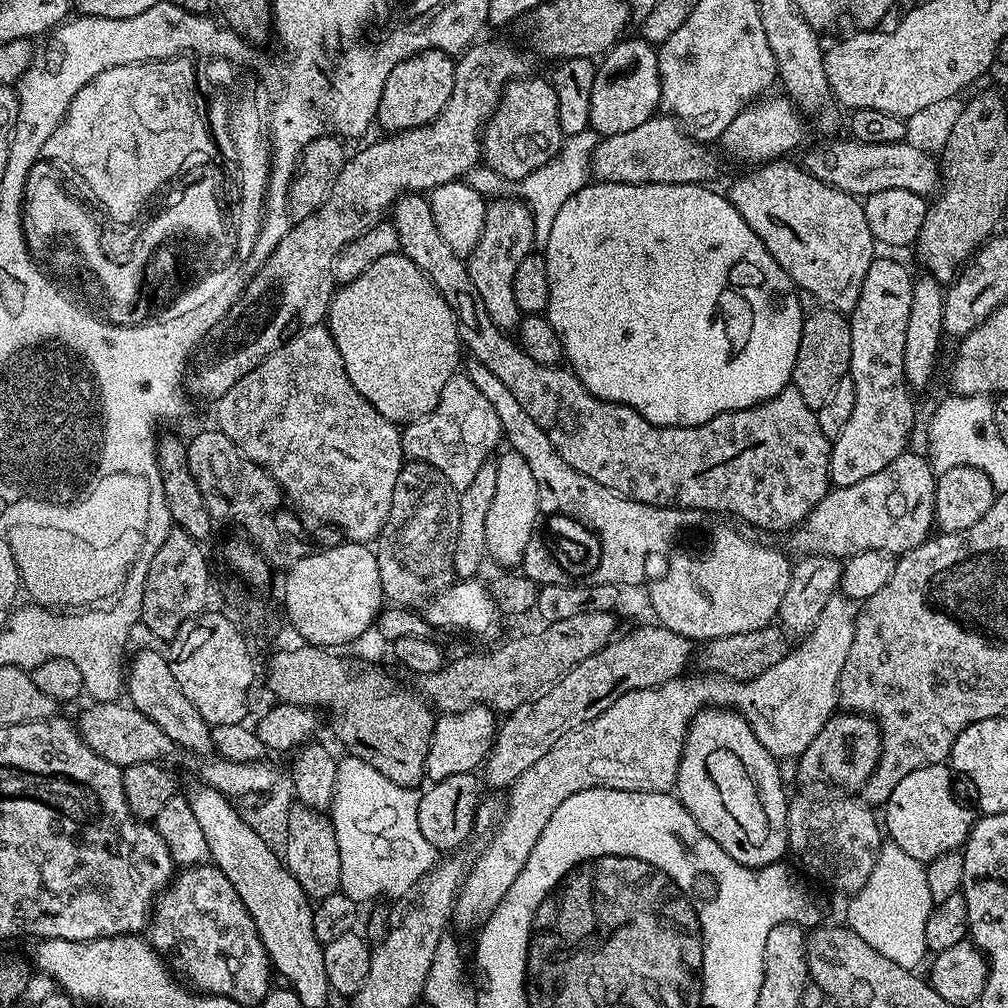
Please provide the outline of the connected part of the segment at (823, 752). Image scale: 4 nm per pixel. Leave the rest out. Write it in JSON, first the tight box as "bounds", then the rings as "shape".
{"bounds":[796,711,880,786],"shape":[[[841,711],[833,714],[818,730],[818,738],[806,746],[806,750],[798,757],[800,764],[796,772],[800,775],[804,786],[863,786],[866,778],[874,774],[880,757],[880,728],[870,716],[858,712]]]}

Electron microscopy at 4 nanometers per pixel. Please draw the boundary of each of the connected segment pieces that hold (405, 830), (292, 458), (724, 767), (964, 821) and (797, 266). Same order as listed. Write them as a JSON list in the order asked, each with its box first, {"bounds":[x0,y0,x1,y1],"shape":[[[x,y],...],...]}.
[{"bounds":[330,755,438,906],"shape":[[[345,755],[337,763],[330,805],[332,829],[340,855],[340,887],[358,906],[379,896],[405,896],[438,862],[438,853],[426,842],[418,826],[421,793],[416,788],[403,788],[390,782],[386,774],[374,770],[362,758]]]},{"bounds":[214,323,398,544],"shape":[[[319,323],[309,328],[300,329],[296,335],[286,340],[284,347],[274,350],[261,364],[254,366],[254,370],[250,370],[250,374],[246,374],[238,382],[234,382],[234,386],[230,386],[230,390],[226,390],[226,394],[220,400],[215,401],[214,408],[216,408],[216,420],[220,423],[217,424],[219,431],[224,432],[226,438],[230,438],[230,442],[234,442],[234,446],[238,446],[238,450],[242,454],[246,454],[246,458],[258,462],[258,466],[265,468],[276,479],[280,491],[284,493],[287,503],[293,509],[299,510],[305,517],[313,516],[314,519],[321,520],[324,524],[333,524],[344,535],[341,537],[348,542],[368,544],[375,541],[376,537],[380,535],[384,529],[386,518],[390,514],[390,502],[394,494],[394,482],[398,471],[398,463],[396,464],[398,428],[391,420],[378,414],[376,407],[370,402],[366,402],[366,398],[362,398],[362,394],[358,394],[358,390],[354,390],[344,369],[342,358],[338,354],[338,346],[327,326]]]},{"bounds":[675,706,789,868],"shape":[[[705,706],[692,720],[684,739],[682,758],[676,775],[675,795],[698,826],[734,862],[747,868],[765,868],[785,859],[788,847],[788,802],[789,793],[784,793],[784,780],[780,777],[777,757],[772,756],[758,742],[748,719],[739,712],[723,706]]]},{"bounds":[882,763,974,862],"shape":[[[947,763],[922,766],[922,770],[906,774],[906,778],[894,786],[894,794],[890,794],[883,804],[882,824],[887,839],[906,850],[910,858],[927,862],[938,858],[938,854],[963,849],[967,844],[974,823],[973,809],[956,801],[952,793],[952,776],[953,769]]]},{"bounds":[726,158,878,314],"shape":[[[781,158],[771,162],[765,162],[759,166],[753,167],[745,176],[740,176],[732,184],[732,189],[727,189],[726,195],[728,200],[734,206],[734,210],[738,210],[738,214],[742,214],[742,218],[746,218],[746,226],[750,226],[750,230],[754,230],[754,234],[758,234],[758,238],[762,238],[762,242],[766,246],[766,250],[770,250],[770,254],[774,258],[774,262],[778,262],[778,266],[782,266],[782,270],[786,270],[786,274],[791,278],[792,283],[797,289],[809,291],[819,300],[821,305],[832,308],[836,312],[851,314],[854,306],[858,302],[858,294],[862,292],[862,281],[866,278],[866,270],[870,270],[870,262],[877,255],[878,245],[872,239],[870,234],[870,225],[866,222],[866,214],[864,213],[863,203],[857,197],[846,194],[842,190],[838,190],[834,186],[830,186],[826,182],[822,182],[818,178],[814,178],[808,173],[808,169],[799,163],[787,164],[787,159]]]}]

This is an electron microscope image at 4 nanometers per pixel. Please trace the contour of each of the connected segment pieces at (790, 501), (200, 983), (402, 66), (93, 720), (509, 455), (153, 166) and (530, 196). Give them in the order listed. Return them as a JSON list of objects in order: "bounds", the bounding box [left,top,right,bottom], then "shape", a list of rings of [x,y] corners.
[{"bounds":[390,194,832,533],"shape":[[[405,194],[392,205],[390,223],[398,234],[400,252],[446,298],[446,306],[456,319],[461,345],[468,348],[471,359],[482,362],[486,370],[491,370],[498,378],[502,378],[506,390],[518,398],[522,410],[534,418],[534,422],[550,438],[550,442],[558,450],[560,457],[578,474],[586,474],[586,478],[594,478],[602,486],[614,490],[619,496],[637,500],[659,508],[696,508],[705,514],[711,512],[729,512],[740,515],[748,524],[761,528],[764,532],[791,533],[797,524],[801,524],[822,502],[822,498],[830,490],[828,467],[832,450],[830,442],[818,427],[816,409],[802,402],[802,394],[791,386],[784,388],[774,398],[764,400],[753,408],[743,408],[733,412],[723,412],[710,418],[704,424],[689,428],[662,428],[651,424],[638,410],[625,404],[615,404],[609,400],[600,400],[586,386],[576,373],[564,366],[539,364],[534,362],[521,350],[509,333],[503,332],[494,322],[490,322],[490,314],[486,314],[486,306],[482,298],[478,298],[478,290],[474,290],[474,282],[470,282],[468,265],[450,245],[442,239],[442,233],[434,222],[434,214],[430,214],[428,197],[424,194]]]},{"bounds":[150,863,274,1006],"shape":[[[211,863],[193,864],[177,871],[169,885],[155,897],[150,913],[150,943],[157,950],[172,948],[180,968],[186,975],[192,976],[193,989],[210,996],[225,996],[242,1006],[259,1005],[273,987],[274,969],[268,959],[266,946],[262,946],[262,938],[254,926],[254,918],[246,910],[242,898],[238,898],[238,890],[222,874],[222,870]]]},{"bounds":[375,49,455,134],"shape":[[[438,49],[419,52],[398,62],[398,66],[394,66],[394,70],[390,70],[386,78],[386,86],[382,90],[375,123],[381,124],[385,128],[383,131],[388,134],[405,132],[428,124],[446,106],[454,90],[455,73],[453,57]]]},{"bounds":[76,701,194,768],"shape":[[[95,701],[90,704],[76,720],[77,732],[91,749],[94,749],[100,757],[112,761],[121,768],[136,765],[144,762],[163,762],[170,764],[170,761],[178,761],[180,755],[182,762],[188,766],[194,760],[191,753],[183,753],[169,735],[156,723],[151,722],[141,711],[131,704],[121,701],[102,703]]]},{"bounds":[486,450,541,566],"shape":[[[504,450],[495,457],[494,463],[498,470],[498,479],[494,502],[486,514],[488,556],[500,564],[516,566],[526,550],[526,542],[530,542],[530,538],[537,531],[536,516],[541,515],[538,482],[534,482],[534,474],[530,471],[526,458],[522,458],[522,454]]]},{"bounds":[47,58,215,221],"shape":[[[169,58],[166,60],[145,60],[143,64],[127,64],[114,66],[104,70],[104,76],[98,74],[100,80],[89,87],[76,92],[76,104],[72,104],[72,116],[68,116],[68,124],[60,128],[60,132],[47,140],[47,153],[65,160],[67,164],[79,170],[86,178],[99,201],[108,207],[111,217],[119,221],[133,217],[136,208],[145,201],[149,193],[153,193],[164,180],[176,171],[176,164],[184,160],[191,151],[214,151],[215,142],[209,132],[205,113],[196,105],[198,93],[194,87],[194,64],[188,58]]]},{"bounds":[515,127,598,246],"shape":[[[591,127],[582,130],[582,134],[567,137],[560,148],[560,153],[550,158],[546,166],[534,170],[534,174],[526,174],[526,178],[515,181],[515,195],[528,205],[530,214],[534,218],[534,238],[537,245],[543,246],[548,243],[550,230],[554,226],[554,218],[558,218],[558,210],[562,210],[562,202],[566,202],[589,183],[592,151],[597,143],[598,137]]]}]

